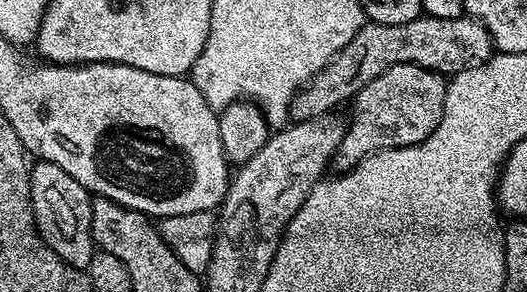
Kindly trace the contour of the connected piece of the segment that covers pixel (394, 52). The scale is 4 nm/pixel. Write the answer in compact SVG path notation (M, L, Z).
M469 16L440 20L420 17L408 24L364 24L352 36L344 48L330 57L330 63L311 78L290 105L290 118L296 122L316 120L325 114L333 114L341 102L349 103L376 76L396 64L414 62L420 68L435 70L443 76L459 74L469 66L484 64L495 53L494 41L484 28L484 24Z

